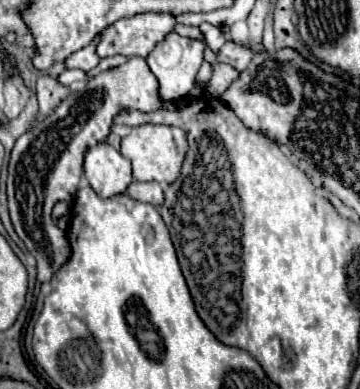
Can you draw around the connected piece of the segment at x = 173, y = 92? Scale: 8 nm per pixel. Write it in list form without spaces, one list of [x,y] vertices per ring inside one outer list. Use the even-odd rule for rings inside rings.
[[[169,33],[163,39],[163,43],[159,43],[147,55],[147,63],[149,63],[151,71],[155,73],[155,77],[159,79],[159,95],[161,95],[163,101],[179,101],[193,87],[201,87],[203,91],[207,91],[207,85],[197,83],[197,71],[203,63],[205,47],[207,47],[205,39],[189,39],[189,37],[183,37],[183,35],[177,35],[177,33]]]

